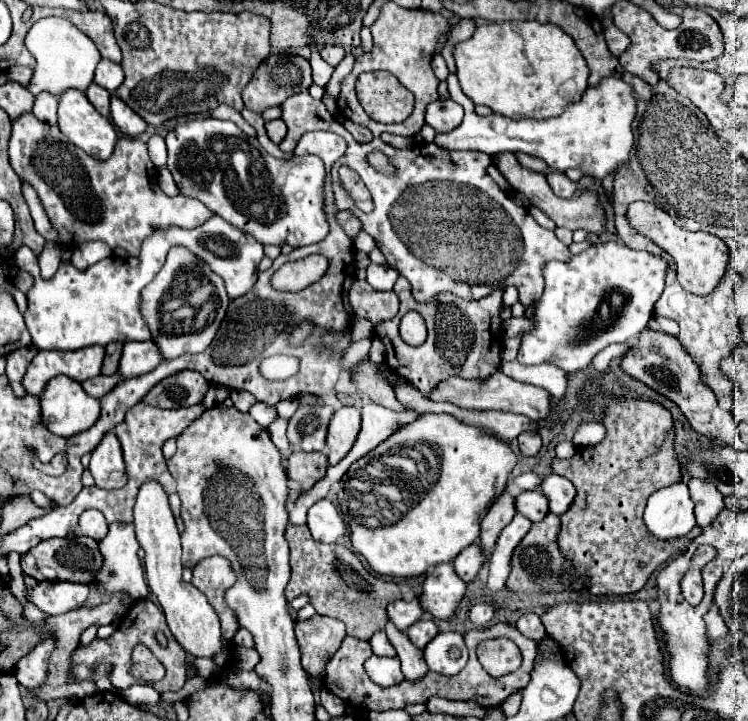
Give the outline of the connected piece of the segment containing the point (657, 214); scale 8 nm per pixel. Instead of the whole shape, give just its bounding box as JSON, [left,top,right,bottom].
[629,201,729,295]

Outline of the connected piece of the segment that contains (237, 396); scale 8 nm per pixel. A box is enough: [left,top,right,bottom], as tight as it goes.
[230,390,256,413]

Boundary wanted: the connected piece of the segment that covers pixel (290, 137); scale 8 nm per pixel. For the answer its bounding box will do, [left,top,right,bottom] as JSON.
[279,93,571,307]

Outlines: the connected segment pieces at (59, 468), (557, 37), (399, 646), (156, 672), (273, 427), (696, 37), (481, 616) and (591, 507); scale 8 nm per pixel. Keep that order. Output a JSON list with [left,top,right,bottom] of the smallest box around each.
[[39,451,67,475],[453,21,589,119],[385,623,429,681],[133,645,165,683],[269,417,289,449],[611,1,725,85],[469,603,495,627],[551,393,701,595]]

